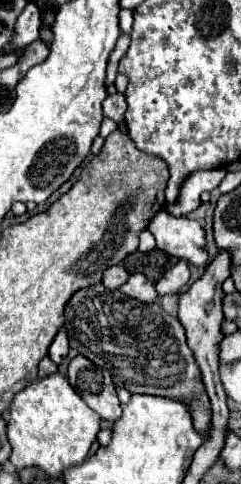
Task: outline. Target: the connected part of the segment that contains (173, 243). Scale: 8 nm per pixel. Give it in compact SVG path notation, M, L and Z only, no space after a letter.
M165 208L151 218L147 230L155 236L157 248L167 252L169 256L187 260L195 266L205 266L205 232L203 228L185 216L171 216Z

